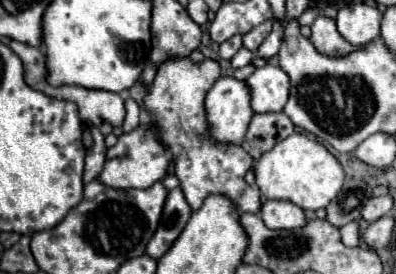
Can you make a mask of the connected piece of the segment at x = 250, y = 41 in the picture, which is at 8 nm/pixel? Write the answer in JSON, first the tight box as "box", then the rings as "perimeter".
{"box":[243,20,273,50],"perimeter":[[[273,20],[263,22],[261,26],[255,26],[249,34],[245,34],[245,36],[243,36],[243,46],[245,46],[245,48],[249,48],[249,50],[257,50],[257,48],[261,46],[261,42],[269,36],[271,26],[273,26]]]}

